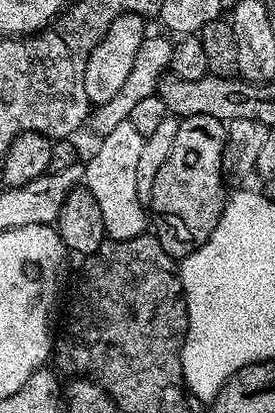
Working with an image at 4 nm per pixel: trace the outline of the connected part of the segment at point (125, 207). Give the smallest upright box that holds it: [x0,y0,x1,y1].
[83,120,150,241]

